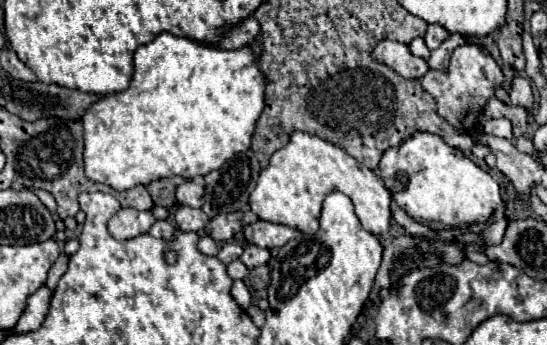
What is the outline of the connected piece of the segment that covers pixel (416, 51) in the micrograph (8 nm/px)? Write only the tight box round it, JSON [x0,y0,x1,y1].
[410,38,430,60]

